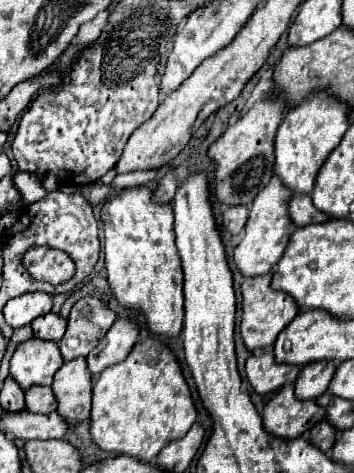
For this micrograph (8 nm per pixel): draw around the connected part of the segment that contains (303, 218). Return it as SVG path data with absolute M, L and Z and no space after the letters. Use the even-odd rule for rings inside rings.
M294 195L288 201L288 217L294 227L306 227L310 223L324 223L328 217L314 209L310 195Z

